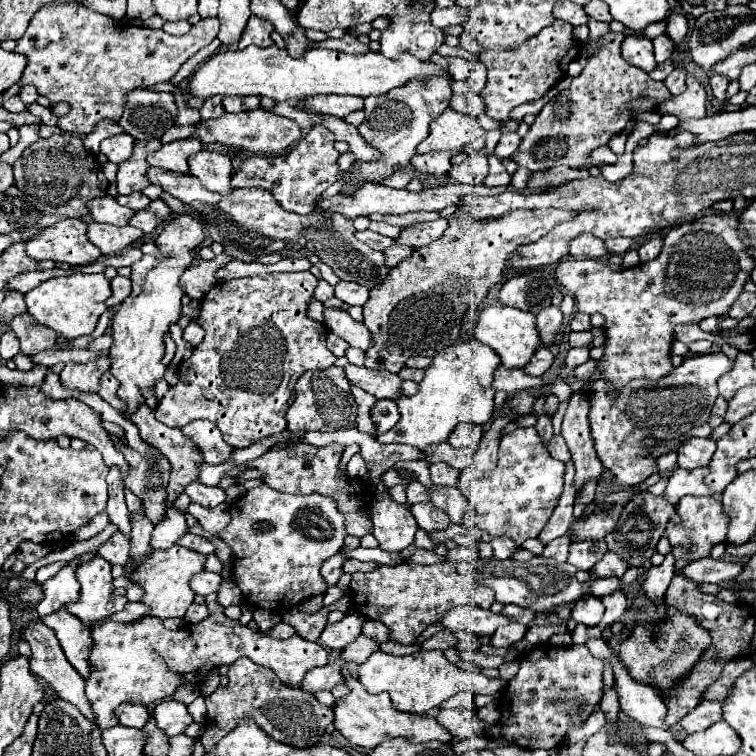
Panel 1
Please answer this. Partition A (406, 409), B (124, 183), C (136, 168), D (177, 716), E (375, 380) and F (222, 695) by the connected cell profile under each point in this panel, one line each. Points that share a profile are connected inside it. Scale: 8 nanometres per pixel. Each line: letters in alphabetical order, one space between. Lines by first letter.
A
B C
D
E
F

